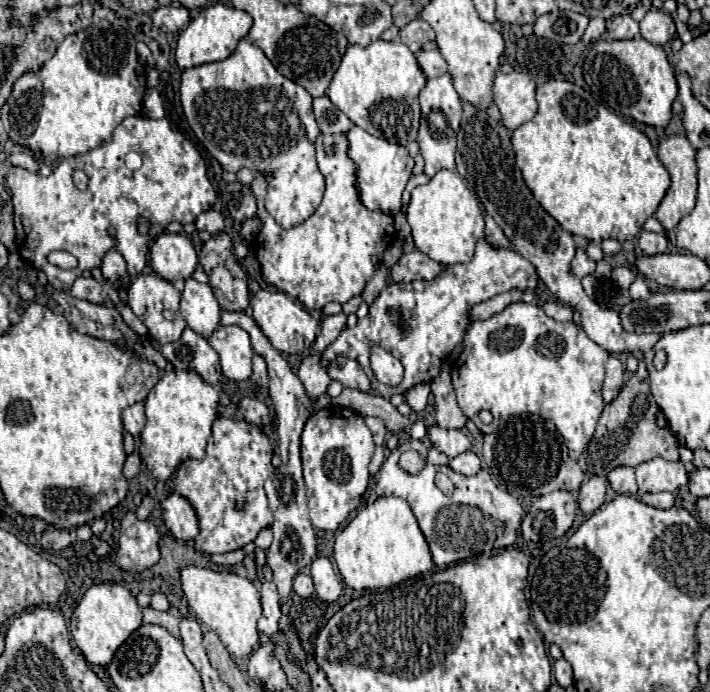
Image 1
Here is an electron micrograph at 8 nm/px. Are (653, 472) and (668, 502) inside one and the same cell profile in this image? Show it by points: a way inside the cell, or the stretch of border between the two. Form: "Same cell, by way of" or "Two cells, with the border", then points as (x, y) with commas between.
Two cells, with the border (638, 495), (642, 495), (645, 493), (660, 493), (665, 491), (676, 494)

